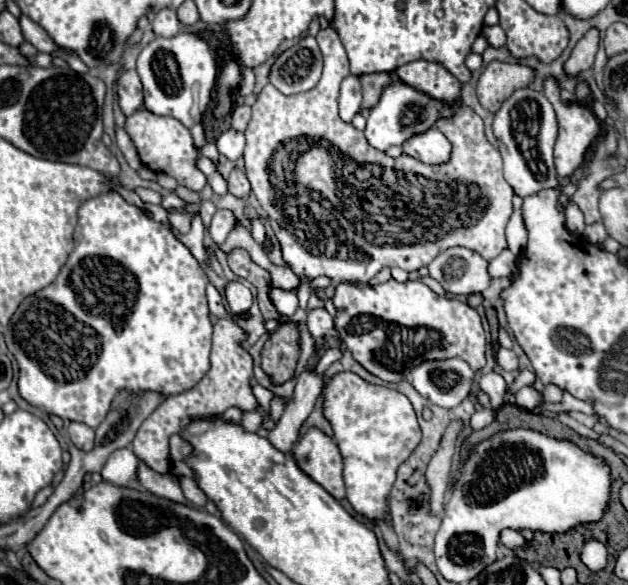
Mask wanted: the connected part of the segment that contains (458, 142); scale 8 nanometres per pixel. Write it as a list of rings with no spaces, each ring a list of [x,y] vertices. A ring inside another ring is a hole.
[[[331,27],[321,29],[317,33],[317,43],[325,59],[323,77],[319,79],[319,85],[315,85],[315,89],[309,89],[305,93],[283,95],[271,83],[267,83],[263,91],[257,95],[257,101],[253,105],[253,117],[249,121],[249,127],[245,129],[247,145],[245,145],[243,159],[245,159],[247,179],[261,207],[269,213],[271,227],[281,243],[283,259],[287,261],[287,265],[303,281],[315,279],[319,275],[327,275],[335,283],[339,281],[367,283],[383,267],[389,269],[401,267],[405,271],[417,271],[429,265],[441,251],[449,247],[467,247],[471,251],[477,251],[485,259],[495,259],[507,247],[505,227],[513,213],[513,203],[511,203],[513,189],[503,177],[503,163],[501,163],[499,149],[491,145],[483,133],[481,117],[471,107],[463,105],[463,97],[461,97],[463,85],[455,77],[451,77],[447,69],[429,61],[413,61],[401,65],[395,71],[405,85],[425,93],[437,103],[445,103],[453,107],[451,117],[439,117],[435,123],[435,127],[449,139],[453,149],[451,149],[451,157],[441,165],[425,165],[407,155],[393,159],[387,153],[371,149],[363,133],[357,131],[351,123],[341,121],[337,113],[339,85],[349,75],[349,59],[343,43],[339,41],[339,35]],[[287,141],[291,141],[291,153],[295,159],[293,179],[301,189],[315,191],[313,197],[317,199],[317,205],[311,205],[307,201],[305,205],[291,207],[283,203],[283,207],[279,207],[277,203],[277,193],[269,179],[271,177],[269,165],[277,147]]]

